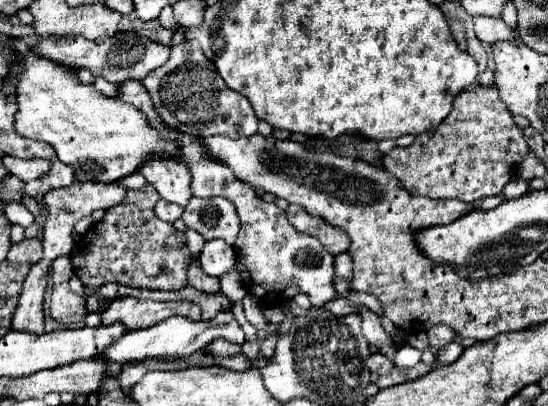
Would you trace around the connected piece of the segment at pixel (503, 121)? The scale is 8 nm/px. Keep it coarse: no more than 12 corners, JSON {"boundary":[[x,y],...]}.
{"boundary":[[474,86],[384,168],[412,196],[500,194],[528,144]]}

